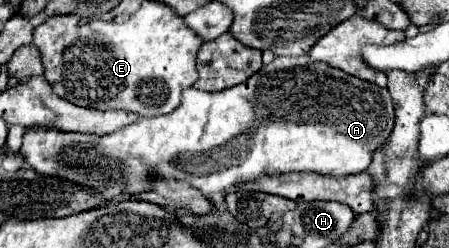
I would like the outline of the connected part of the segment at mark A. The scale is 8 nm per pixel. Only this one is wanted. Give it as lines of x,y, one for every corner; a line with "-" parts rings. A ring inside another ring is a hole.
302,55
276,57
270,65
262,65
248,81
226,91
206,93
190,87
182,91
182,101
174,111
158,117
140,117
140,121
108,135
68,135
58,129
26,129
20,153
36,173
60,177
84,189
96,189
104,201
134,199
150,191
156,179
186,181
204,197
212,197
216,193
236,193
238,185
256,181
262,175
322,173
346,177
364,173
392,129
394,101
386,87
346,75
340,69

